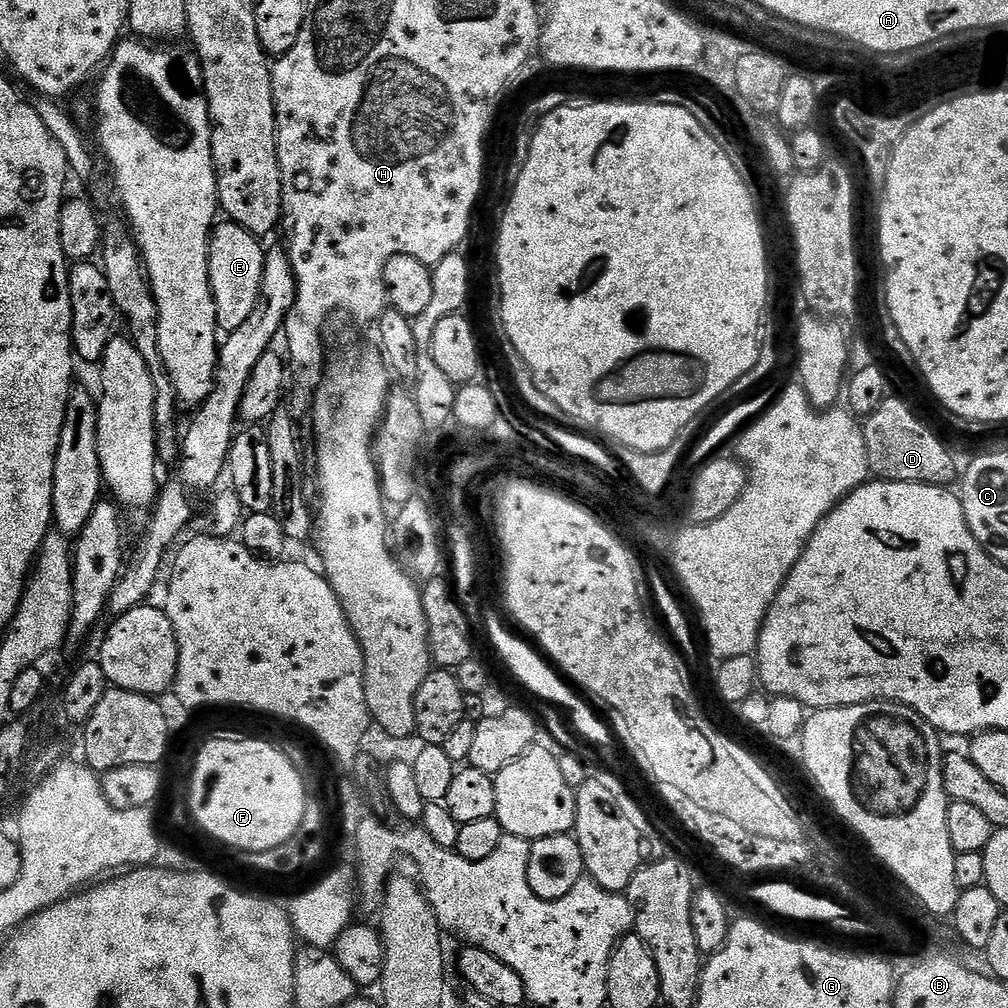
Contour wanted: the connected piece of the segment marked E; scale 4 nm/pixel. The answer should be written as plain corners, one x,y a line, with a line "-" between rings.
231,222
215,225
212,241
208,243
208,265
210,266
210,286
214,294
216,307
216,326
221,333
227,334
238,330
250,314
262,290
264,257
266,248
257,237
251,236
245,228

